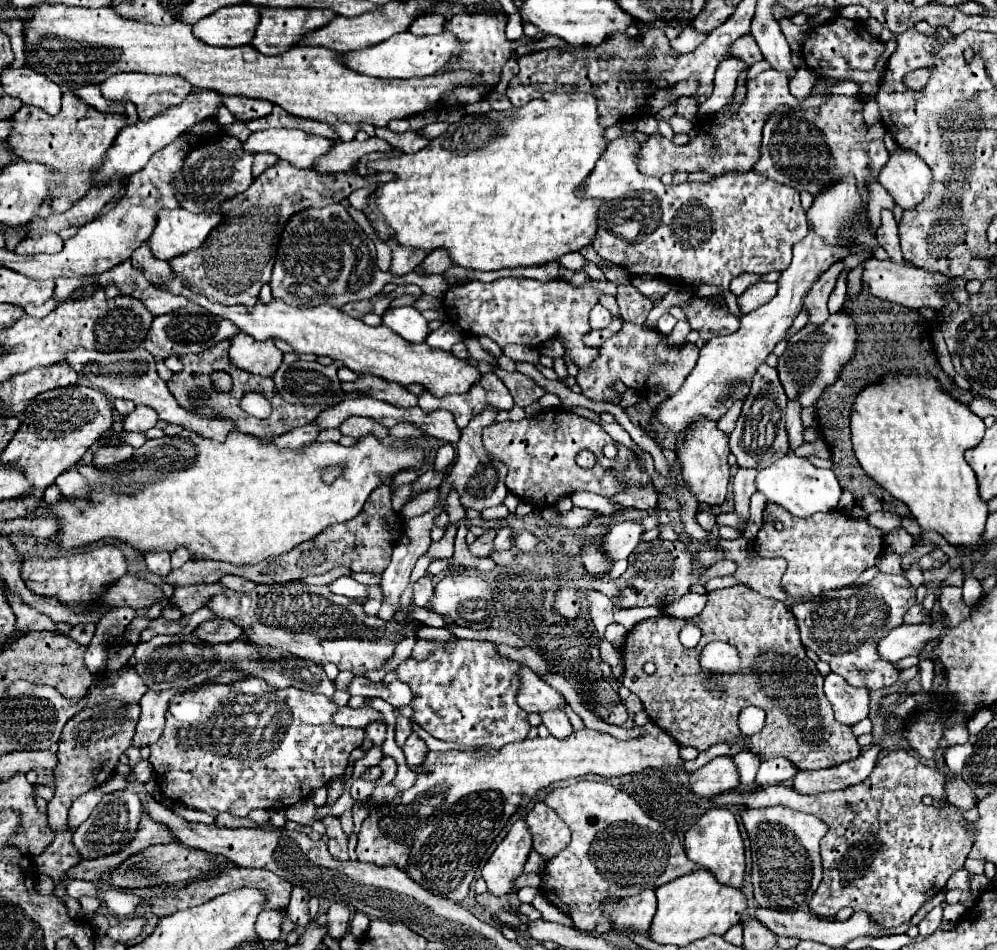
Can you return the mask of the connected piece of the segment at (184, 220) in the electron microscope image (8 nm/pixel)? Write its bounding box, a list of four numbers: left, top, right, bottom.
[150,208,224,260]

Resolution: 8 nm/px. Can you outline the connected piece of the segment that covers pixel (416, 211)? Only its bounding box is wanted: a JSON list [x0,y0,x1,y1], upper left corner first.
[368,94,608,270]

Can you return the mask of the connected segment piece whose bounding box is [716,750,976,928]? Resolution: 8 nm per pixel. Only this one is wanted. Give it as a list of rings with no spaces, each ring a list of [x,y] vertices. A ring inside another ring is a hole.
[[[892,750],[886,756],[878,758],[872,774],[864,782],[850,786],[846,790],[802,796],[794,792],[790,786],[774,784],[754,792],[722,793],[716,797],[716,802],[719,806],[734,804],[748,806],[748,808],[786,806],[792,810],[810,812],[818,816],[822,822],[828,824],[828,832],[820,840],[824,878],[810,900],[810,912],[822,918],[834,918],[840,908],[850,906],[854,910],[866,910],[868,914],[872,914],[872,918],[876,918],[878,922],[882,920],[884,926],[888,928],[896,928],[900,924],[910,922],[912,916],[918,912],[918,908],[946,886],[950,874],[964,866],[972,850],[972,842],[976,834],[968,830],[968,822],[962,818],[960,808],[948,804],[946,782],[948,782],[946,774],[918,762],[914,754],[906,750]],[[924,796],[932,796],[942,804],[926,806],[922,802]]]

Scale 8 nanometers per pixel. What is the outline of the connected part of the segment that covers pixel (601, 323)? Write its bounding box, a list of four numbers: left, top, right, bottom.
[590,304,612,328]

